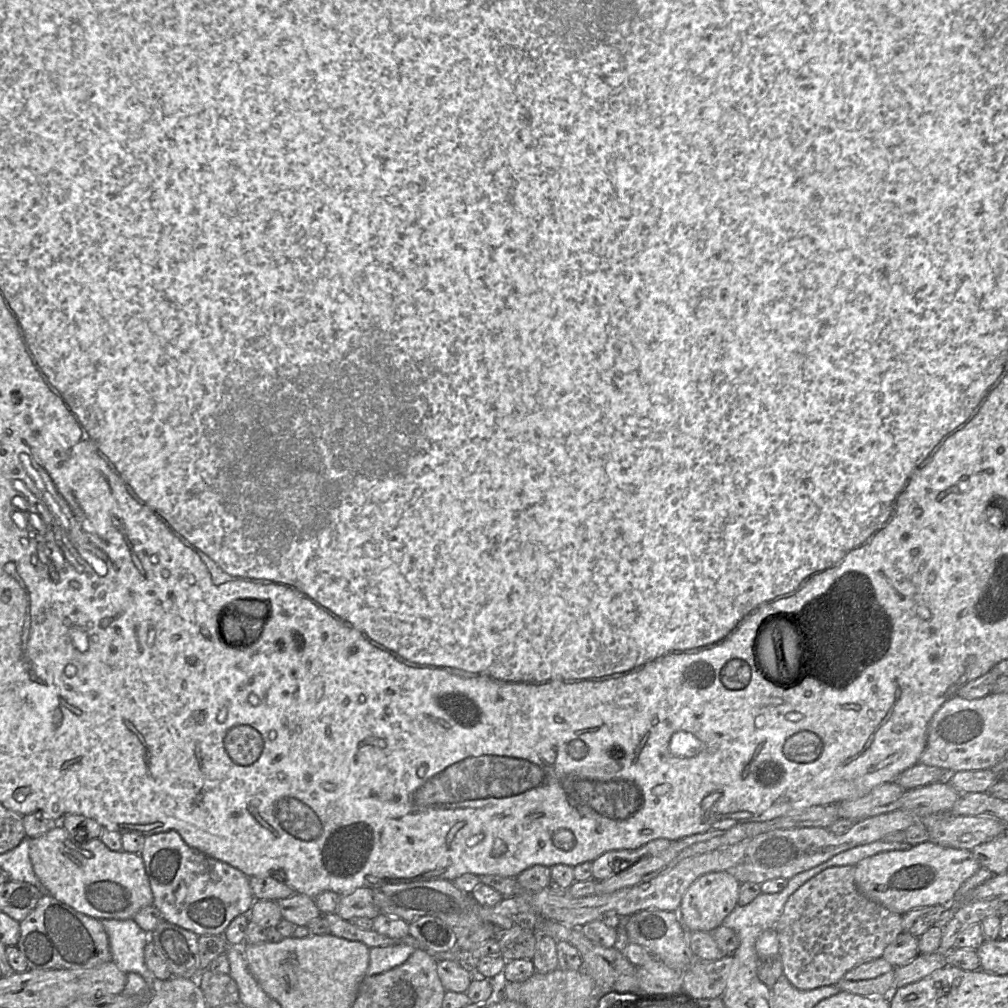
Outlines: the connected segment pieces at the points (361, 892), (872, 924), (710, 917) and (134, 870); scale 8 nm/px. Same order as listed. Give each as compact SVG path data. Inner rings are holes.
M362 887L351 894L341 896L336 913L344 920L351 920L355 917L366 917L375 919L380 910L376 906L371 888Z
M853 865L827 868L800 886L784 905L774 929L780 945L783 974L797 989L836 985L855 966L881 958L887 946L903 932L902 915L864 896L856 886L854 871Z
M710 872L700 876L687 889L678 909L679 918L687 932L710 932L736 908L741 883L726 872Z
M60 824L30 839L34 873L48 894L77 912L96 919L133 919L145 906L153 905L153 894L139 853L110 850L99 838L76 842Z

